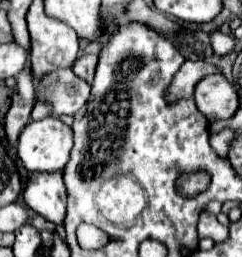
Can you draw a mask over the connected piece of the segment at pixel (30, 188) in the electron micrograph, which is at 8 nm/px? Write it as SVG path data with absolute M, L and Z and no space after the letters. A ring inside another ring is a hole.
M30 173L24 187L24 203L52 223L62 223L66 215L66 187L62 173Z

